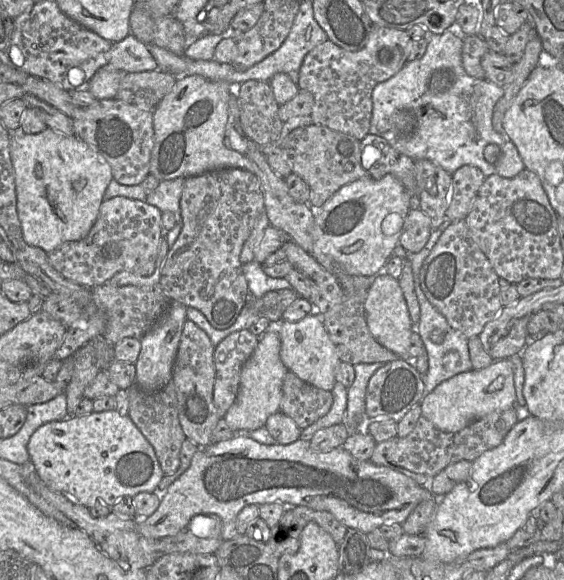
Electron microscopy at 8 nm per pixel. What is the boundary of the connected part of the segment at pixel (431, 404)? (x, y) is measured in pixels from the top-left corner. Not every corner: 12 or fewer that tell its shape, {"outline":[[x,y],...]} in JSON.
{"outline":[[509,359],[459,373],[420,402],[450,433],[515,408]]}

